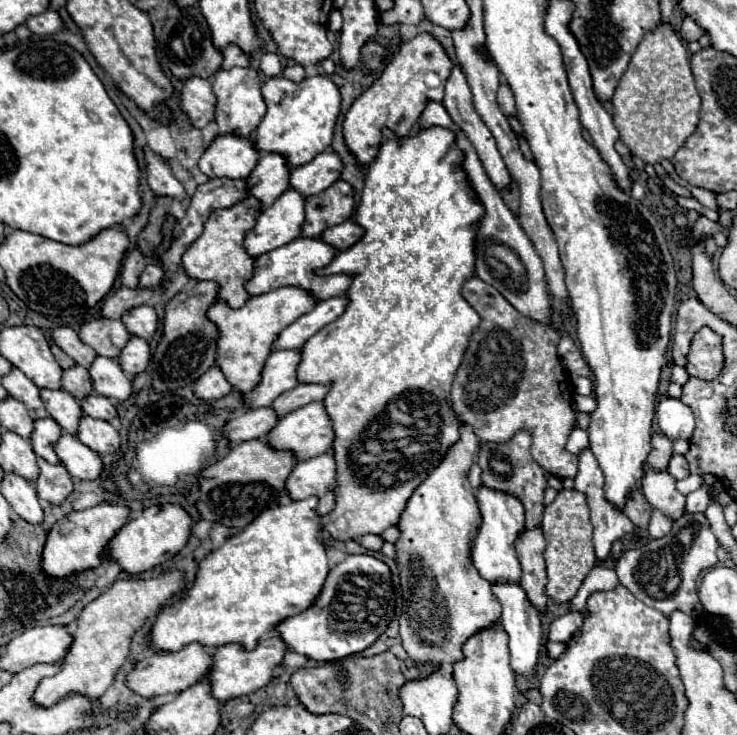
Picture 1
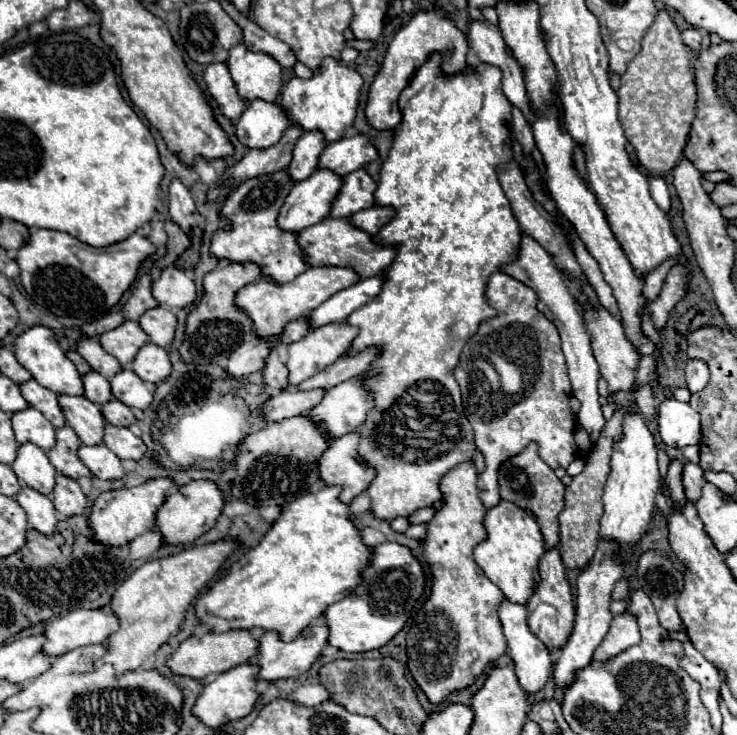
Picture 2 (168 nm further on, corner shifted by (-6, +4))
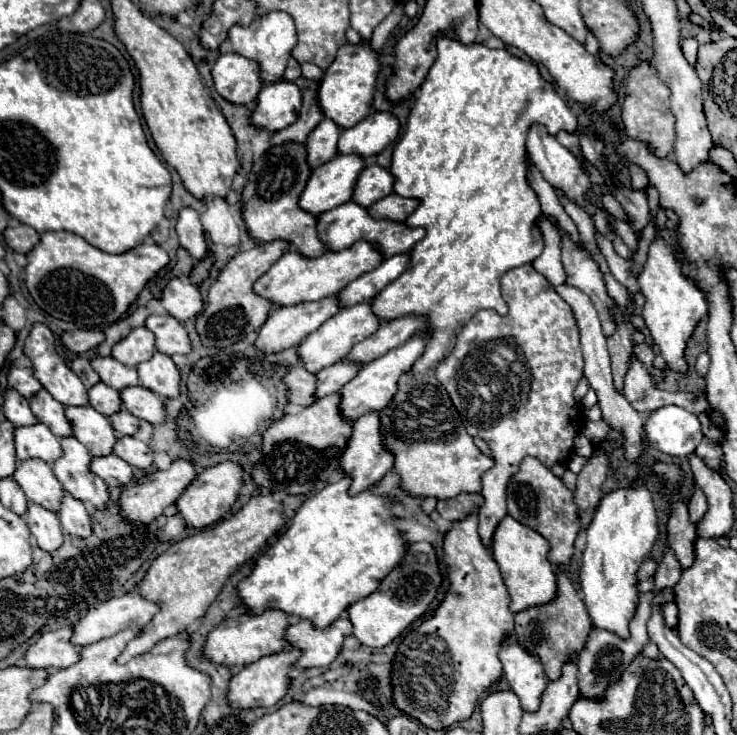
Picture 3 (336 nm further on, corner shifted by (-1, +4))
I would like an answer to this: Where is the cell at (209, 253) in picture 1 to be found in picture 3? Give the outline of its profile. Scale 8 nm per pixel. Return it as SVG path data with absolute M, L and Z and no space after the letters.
M285 143L283 147L271 147L265 155L261 155L253 163L249 181L241 195L241 201L243 201L241 215L243 215L249 237L257 245L265 245L267 241L281 239L289 245L289 251L295 251L307 259L313 259L325 253L323 243L319 241L317 231L315 231L317 217L307 215L297 205L299 191L303 191L309 175L311 175L311 169L307 165L305 145L297 145L297 143Z

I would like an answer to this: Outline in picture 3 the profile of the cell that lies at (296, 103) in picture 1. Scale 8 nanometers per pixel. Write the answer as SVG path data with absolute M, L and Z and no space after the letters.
M369 43L365 45L343 45L337 49L335 61L323 71L319 85L317 85L317 103L321 107L321 113L335 121L341 129L349 129L355 123L359 123L369 113L369 103L375 89L379 59L377 53L369 49Z

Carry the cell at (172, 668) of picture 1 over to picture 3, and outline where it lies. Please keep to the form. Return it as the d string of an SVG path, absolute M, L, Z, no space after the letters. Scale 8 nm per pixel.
M265 611L263 615L255 615L255 617L243 615L243 621L239 621L237 625L221 623L213 631L209 631L201 655L225 667L241 667L253 663L263 655L271 655L287 647L287 643L283 641L283 631L287 629L287 625L289 625L289 615L283 615L283 611Z

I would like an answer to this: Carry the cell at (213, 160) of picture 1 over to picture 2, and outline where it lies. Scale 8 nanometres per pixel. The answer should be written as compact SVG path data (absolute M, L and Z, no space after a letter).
M254 99L236 123L236 135L246 147L270 147L288 129L290 119L280 103Z

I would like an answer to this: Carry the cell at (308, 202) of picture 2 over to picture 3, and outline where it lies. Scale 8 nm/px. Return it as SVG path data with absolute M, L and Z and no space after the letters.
M337 155L323 167L313 169L299 197L299 207L309 215L321 215L347 203L363 167L365 159L357 155Z

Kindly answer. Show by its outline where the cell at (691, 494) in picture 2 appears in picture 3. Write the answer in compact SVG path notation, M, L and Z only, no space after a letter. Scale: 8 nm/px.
M695 485L693 487L693 495L689 499L689 515L691 515L691 521L697 523L703 517L703 511L707 511L707 501L705 501L703 491Z

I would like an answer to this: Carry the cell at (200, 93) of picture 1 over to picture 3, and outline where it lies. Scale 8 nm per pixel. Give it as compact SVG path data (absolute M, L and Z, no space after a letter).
M235 53L219 55L211 75L217 93L233 105L249 105L263 85L257 75L257 63Z

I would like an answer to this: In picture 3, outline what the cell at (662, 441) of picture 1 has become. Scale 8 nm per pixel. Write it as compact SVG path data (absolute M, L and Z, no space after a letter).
M677 499L671 503L667 531L669 531L669 545L673 547L681 567L683 569L689 567L693 563L693 541L697 533L695 533L695 525L689 519L685 501Z

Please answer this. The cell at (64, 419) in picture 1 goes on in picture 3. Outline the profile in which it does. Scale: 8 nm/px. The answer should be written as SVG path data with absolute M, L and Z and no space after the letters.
M91 405L65 407L65 417L73 425L73 435L89 449L91 455L109 455L115 443L115 431L107 417Z

